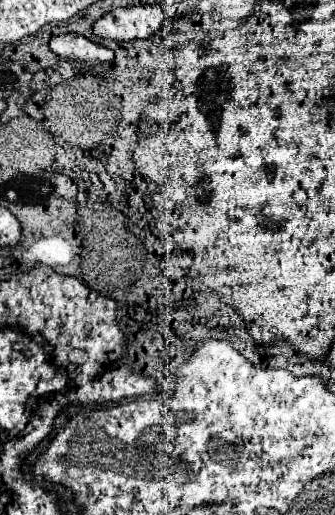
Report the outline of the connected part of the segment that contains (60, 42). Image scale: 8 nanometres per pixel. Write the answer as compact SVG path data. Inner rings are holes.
M58 34L50 40L50 48L54 54L72 60L98 60L98 62L114 60L114 52L110 48L96 44L80 34Z

